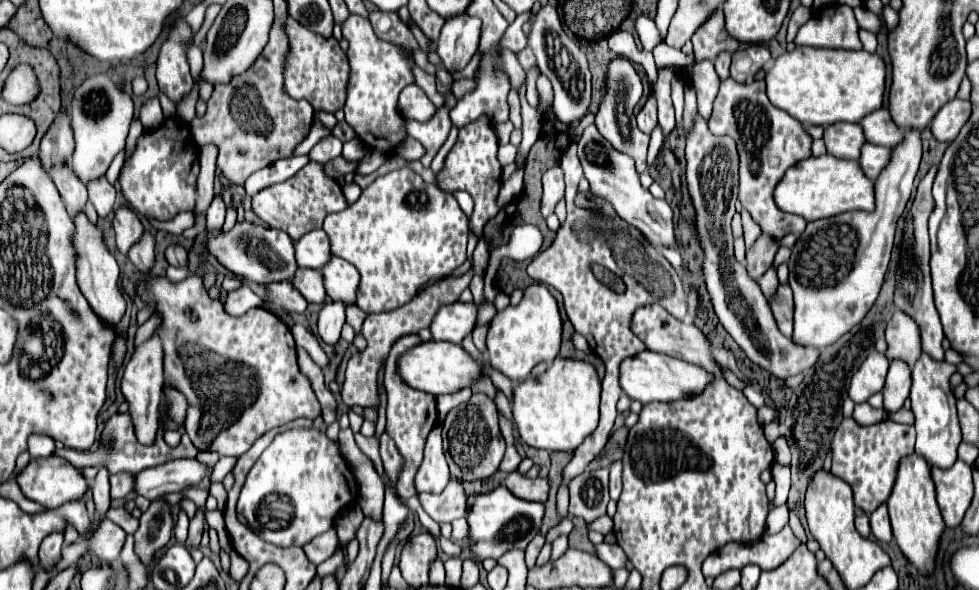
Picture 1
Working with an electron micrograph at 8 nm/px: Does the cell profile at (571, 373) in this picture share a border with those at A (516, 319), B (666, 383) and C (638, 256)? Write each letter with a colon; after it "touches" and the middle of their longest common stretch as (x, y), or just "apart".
A: touches (523, 379)
B: apart
C: touches (598, 418)

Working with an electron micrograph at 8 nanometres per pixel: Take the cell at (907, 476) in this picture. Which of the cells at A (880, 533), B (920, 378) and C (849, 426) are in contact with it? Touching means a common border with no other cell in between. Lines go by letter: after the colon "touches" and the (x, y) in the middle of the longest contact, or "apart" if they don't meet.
A: touches (889, 521)
B: touches (923, 457)
C: touches (896, 473)

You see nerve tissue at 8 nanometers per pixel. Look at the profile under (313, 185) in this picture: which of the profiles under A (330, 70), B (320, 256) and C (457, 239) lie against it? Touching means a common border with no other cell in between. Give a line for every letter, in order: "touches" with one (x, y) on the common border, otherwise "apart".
A: apart
B: touches (306, 232)
C: touches (333, 213)

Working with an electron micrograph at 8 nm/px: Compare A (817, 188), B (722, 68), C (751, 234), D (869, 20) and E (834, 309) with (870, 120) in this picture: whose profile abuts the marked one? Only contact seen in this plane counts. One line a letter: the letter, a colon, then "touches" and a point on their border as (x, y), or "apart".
A: apart
B: apart
C: apart
D: apart
E: touches (899, 141)

